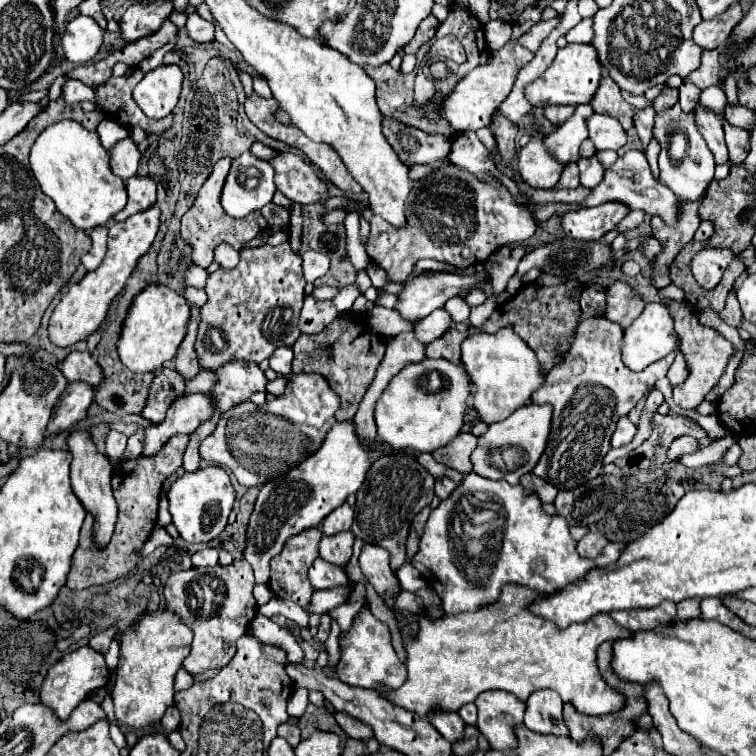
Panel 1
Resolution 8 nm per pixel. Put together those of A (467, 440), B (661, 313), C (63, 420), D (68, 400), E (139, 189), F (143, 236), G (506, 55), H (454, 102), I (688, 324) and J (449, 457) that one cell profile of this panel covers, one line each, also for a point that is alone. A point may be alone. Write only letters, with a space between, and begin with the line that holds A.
A J
B
C D
E
F
G H
I

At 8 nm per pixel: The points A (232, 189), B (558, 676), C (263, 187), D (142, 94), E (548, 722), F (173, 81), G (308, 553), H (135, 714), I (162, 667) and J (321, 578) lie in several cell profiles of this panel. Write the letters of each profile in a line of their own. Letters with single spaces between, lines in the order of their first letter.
A C
B
D F
E
G
H I
J

